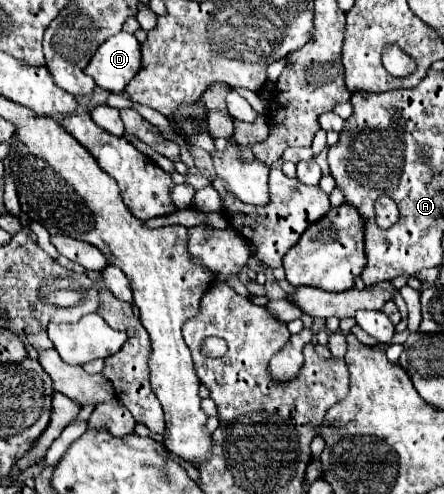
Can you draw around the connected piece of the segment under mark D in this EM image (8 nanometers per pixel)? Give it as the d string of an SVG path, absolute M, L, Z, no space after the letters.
M120 31L104 41L86 67L98 87L124 91L128 81L140 71L140 43L134 35Z

